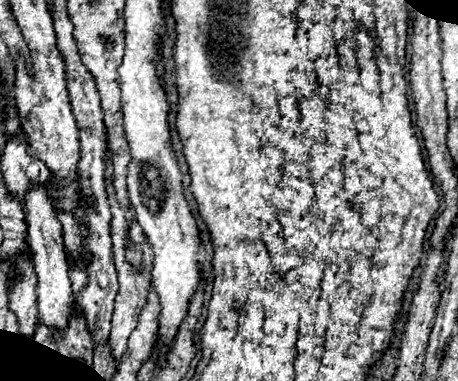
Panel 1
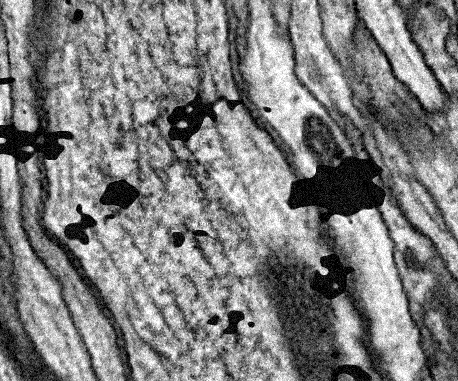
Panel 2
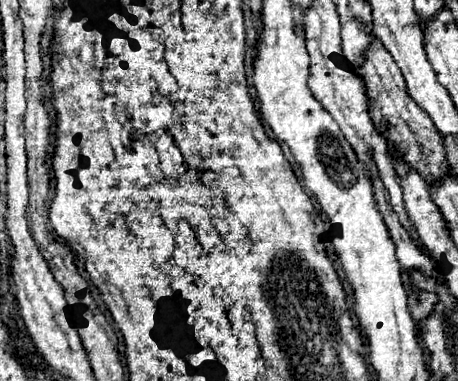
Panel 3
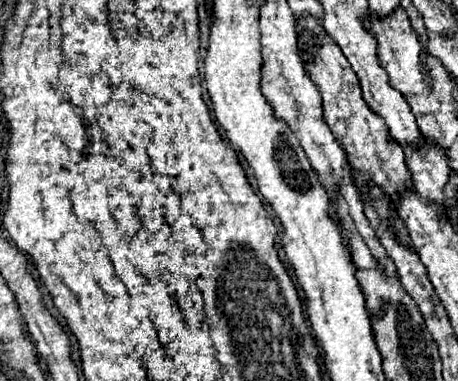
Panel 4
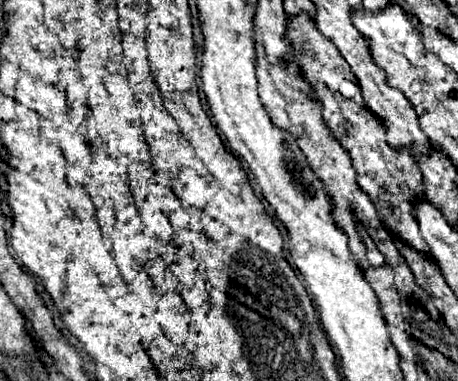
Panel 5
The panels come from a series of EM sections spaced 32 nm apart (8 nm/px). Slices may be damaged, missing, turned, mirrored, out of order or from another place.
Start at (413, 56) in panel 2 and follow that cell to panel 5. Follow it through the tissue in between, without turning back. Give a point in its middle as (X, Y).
(335, 0)

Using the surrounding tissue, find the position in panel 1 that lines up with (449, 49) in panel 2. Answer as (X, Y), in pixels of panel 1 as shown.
(1, 233)

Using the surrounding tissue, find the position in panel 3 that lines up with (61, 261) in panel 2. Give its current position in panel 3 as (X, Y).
(67, 262)

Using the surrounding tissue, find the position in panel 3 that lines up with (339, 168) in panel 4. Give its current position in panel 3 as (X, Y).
(384, 164)

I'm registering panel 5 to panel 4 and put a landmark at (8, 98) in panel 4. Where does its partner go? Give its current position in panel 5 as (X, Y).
(9, 121)

